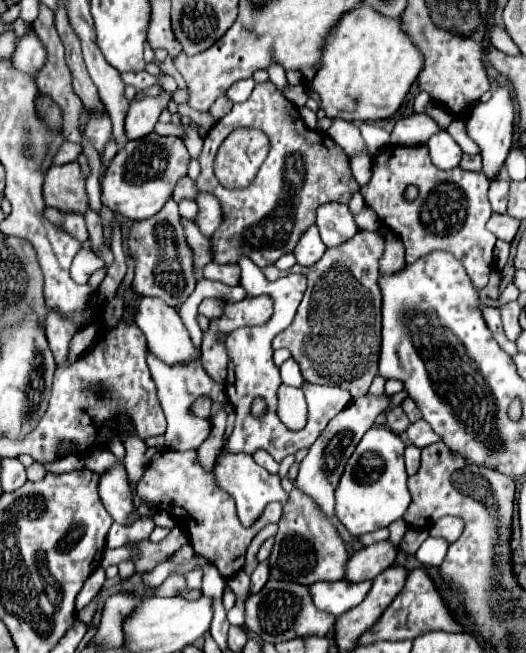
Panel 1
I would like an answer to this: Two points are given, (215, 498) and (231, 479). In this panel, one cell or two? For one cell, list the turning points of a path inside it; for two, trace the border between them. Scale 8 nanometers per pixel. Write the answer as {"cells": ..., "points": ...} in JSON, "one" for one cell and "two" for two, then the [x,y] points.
{"cells":"two","points":[[212,472],[216,486],[226,491],[236,501],[237,513],[244,526],[250,527],[263,514],[265,507],[269,503],[276,501],[283,505]]}

